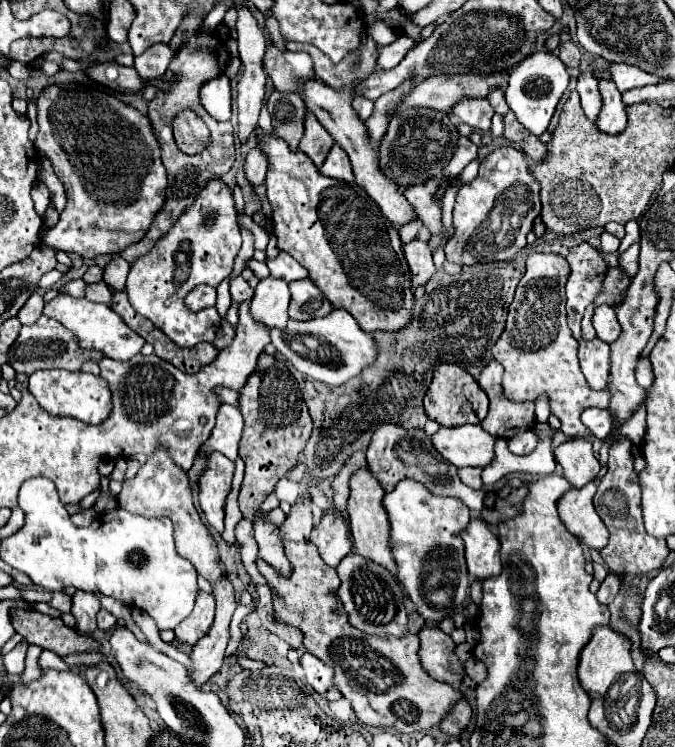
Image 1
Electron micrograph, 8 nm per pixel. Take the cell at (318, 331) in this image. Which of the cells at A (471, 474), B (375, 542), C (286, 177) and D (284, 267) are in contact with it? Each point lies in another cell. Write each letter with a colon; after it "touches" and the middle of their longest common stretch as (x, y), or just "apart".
A: apart
B: apart
C: touches (354, 319)
D: apart

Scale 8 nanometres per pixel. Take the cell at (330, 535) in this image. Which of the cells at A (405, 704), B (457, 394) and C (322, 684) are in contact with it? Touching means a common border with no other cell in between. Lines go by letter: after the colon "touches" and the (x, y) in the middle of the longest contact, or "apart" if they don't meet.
A: touches (320, 556)
B: apart
C: apart

